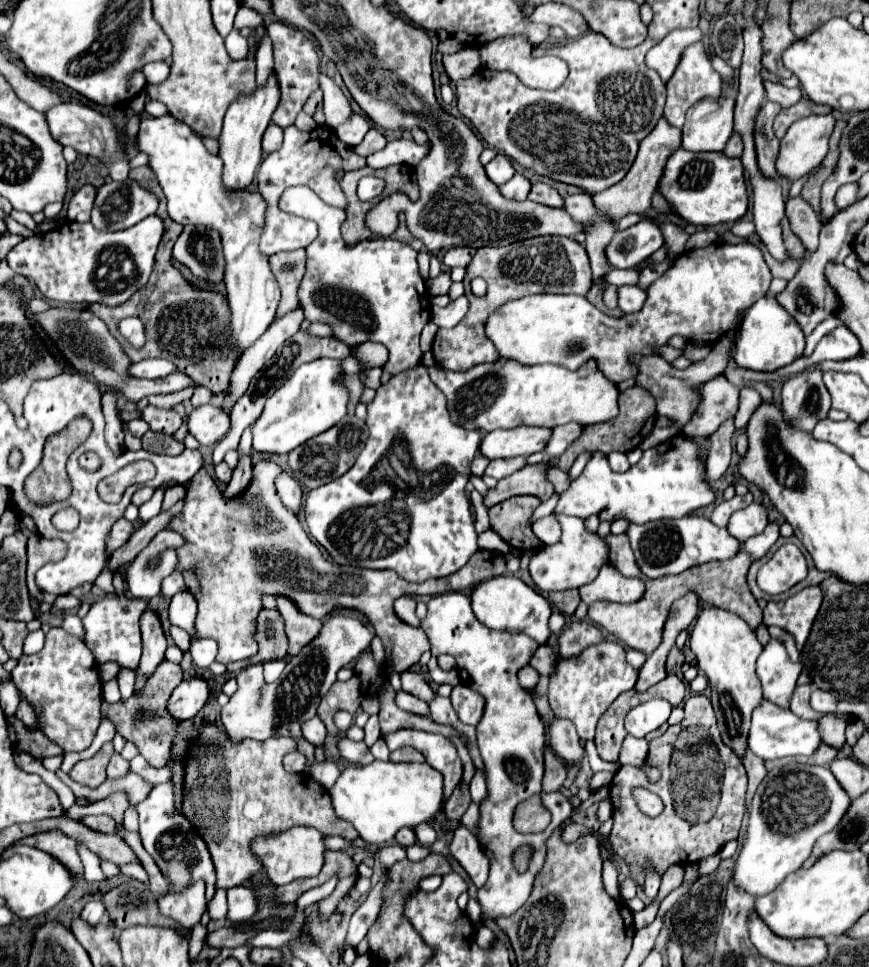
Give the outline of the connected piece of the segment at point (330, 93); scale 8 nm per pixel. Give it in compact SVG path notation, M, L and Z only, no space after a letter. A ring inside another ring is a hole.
M320 72L318 76L318 84L320 90L324 92L324 114L326 114L326 124L330 128L336 128L340 122L348 120L352 108L350 102L346 98L346 94L340 90L340 86L328 78L324 72Z

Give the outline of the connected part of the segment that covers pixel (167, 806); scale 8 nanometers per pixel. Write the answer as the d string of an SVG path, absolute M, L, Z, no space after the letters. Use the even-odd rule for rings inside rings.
M166 782L166 784L154 786L150 796L142 804L138 804L136 810L138 810L142 844L146 848L146 852L158 864L164 878L170 880L172 890L178 892L178 890L184 890L188 884L192 884L196 880L204 880L206 882L206 898L212 898L214 882L216 882L216 870L214 870L214 864L212 864L212 856L208 852L208 846L204 844L204 838L192 826L188 816L184 816L182 812L176 812L174 784ZM162 834L172 834L174 836L174 842L176 842L174 848L162 848L160 846L160 836Z

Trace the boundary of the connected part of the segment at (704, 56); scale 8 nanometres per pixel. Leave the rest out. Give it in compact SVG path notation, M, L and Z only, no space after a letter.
M696 42L696 44L690 44L686 50L684 50L684 56L680 58L680 64L674 72L674 76L668 80L666 84L668 88L668 96L666 96L666 108L664 108L664 118L668 120L668 124L676 126L676 128L682 128L684 124L684 114L686 110L696 104L698 100L702 98L718 98L722 94L722 78L720 74L712 68L712 62L708 58L708 52L704 48L702 42Z

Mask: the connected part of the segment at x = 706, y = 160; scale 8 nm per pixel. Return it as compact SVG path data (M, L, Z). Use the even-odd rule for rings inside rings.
M678 148L668 158L658 188L668 204L672 204L674 212L688 224L714 226L724 222L738 222L748 212L744 166L740 158L728 158L722 152L688 152Z

